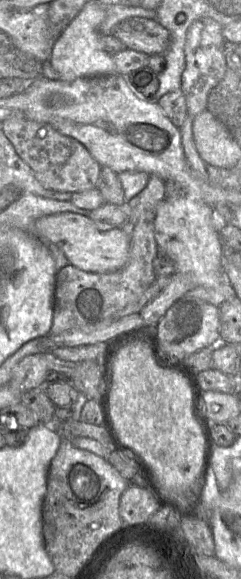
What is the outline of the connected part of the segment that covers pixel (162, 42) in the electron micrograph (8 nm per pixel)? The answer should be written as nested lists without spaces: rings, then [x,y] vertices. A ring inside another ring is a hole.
[[[131,17],[120,22],[113,32],[127,48],[147,55],[163,54],[170,41],[170,33],[157,20]]]

